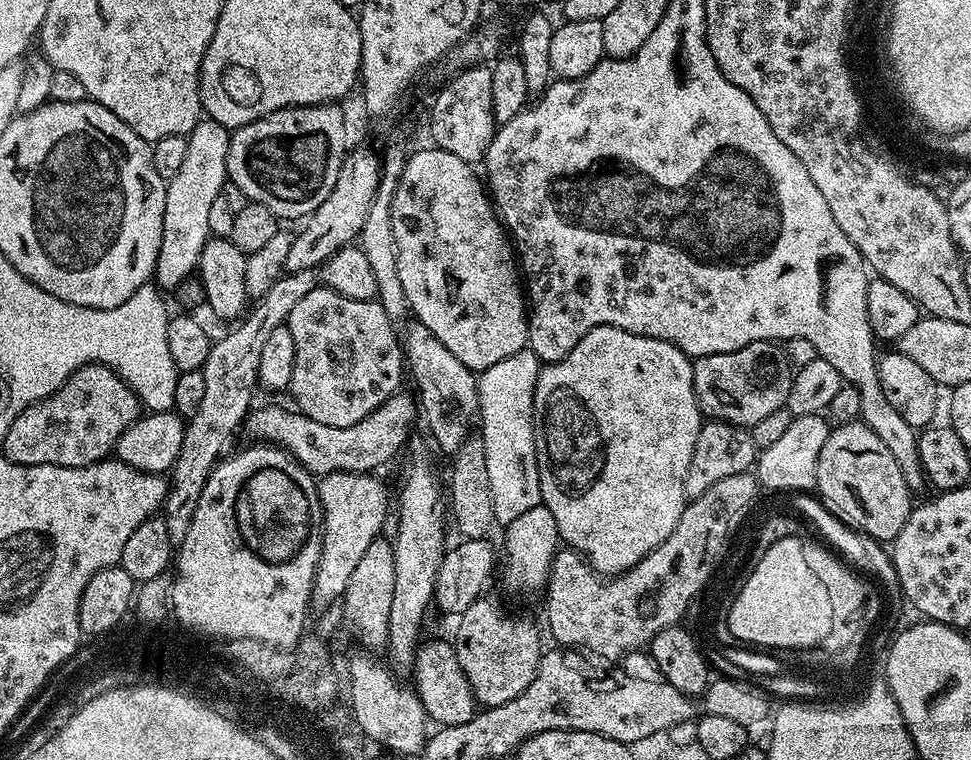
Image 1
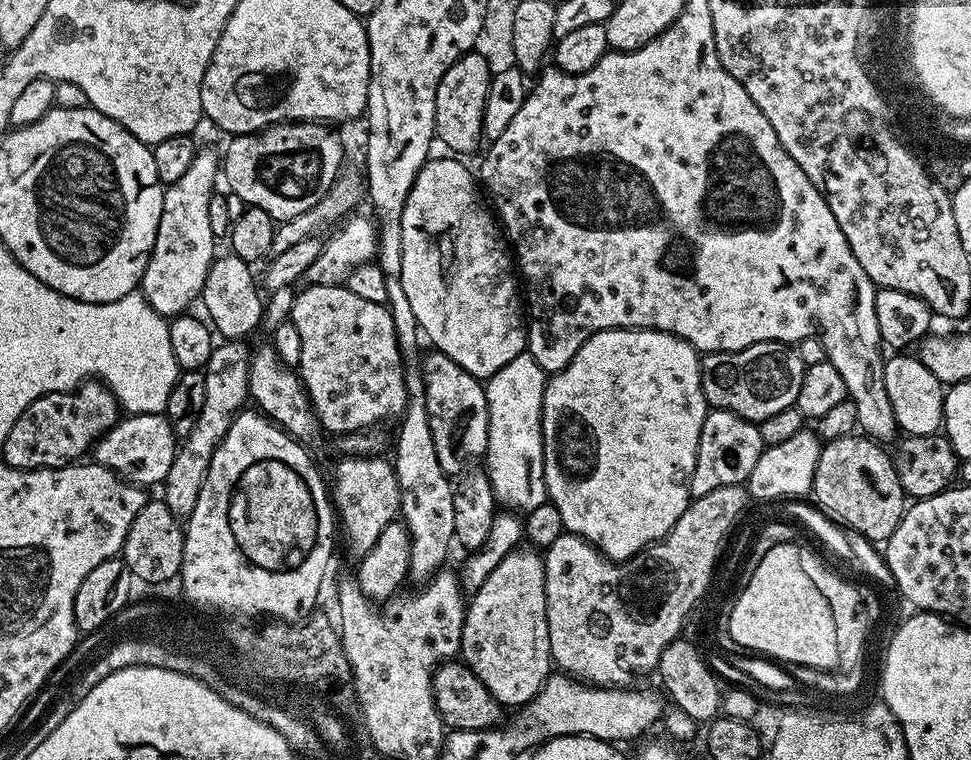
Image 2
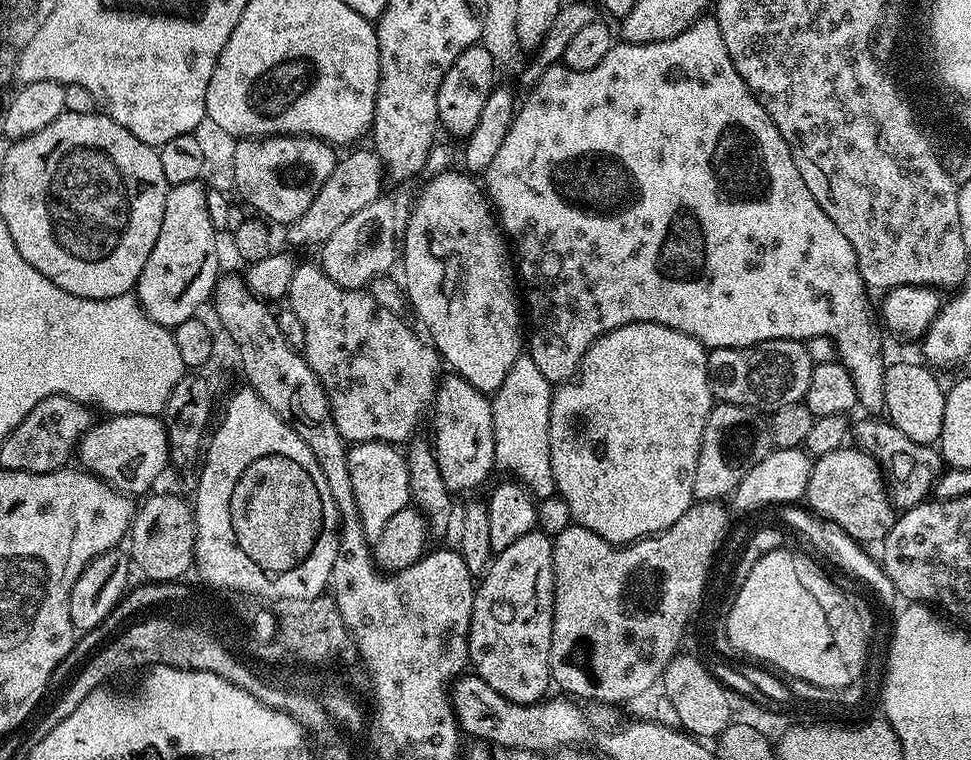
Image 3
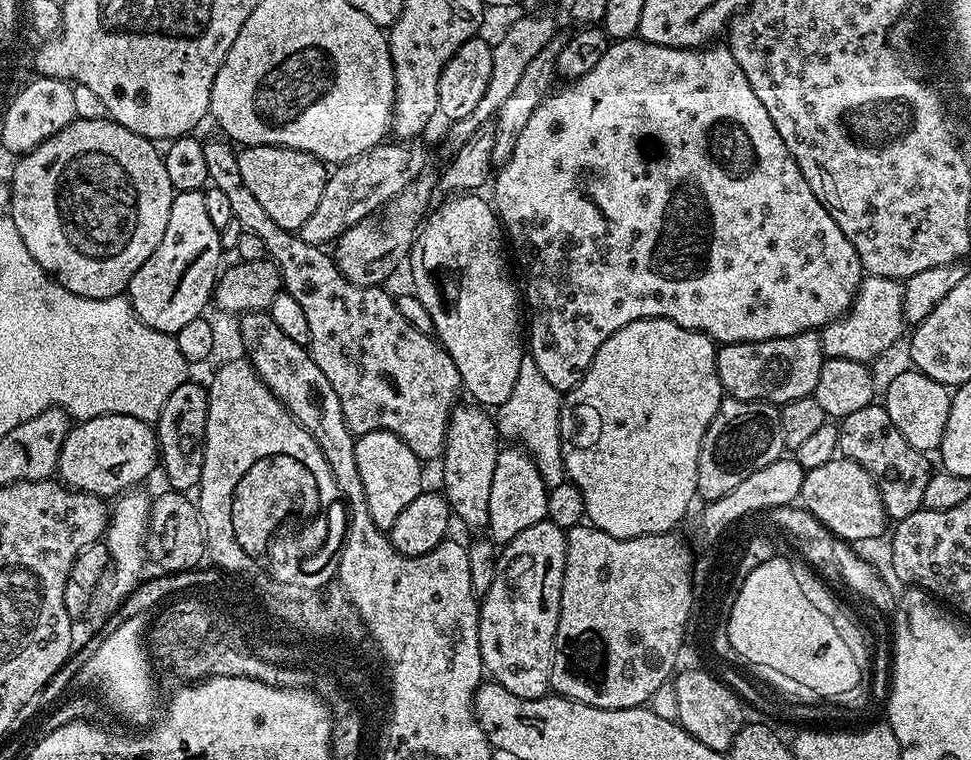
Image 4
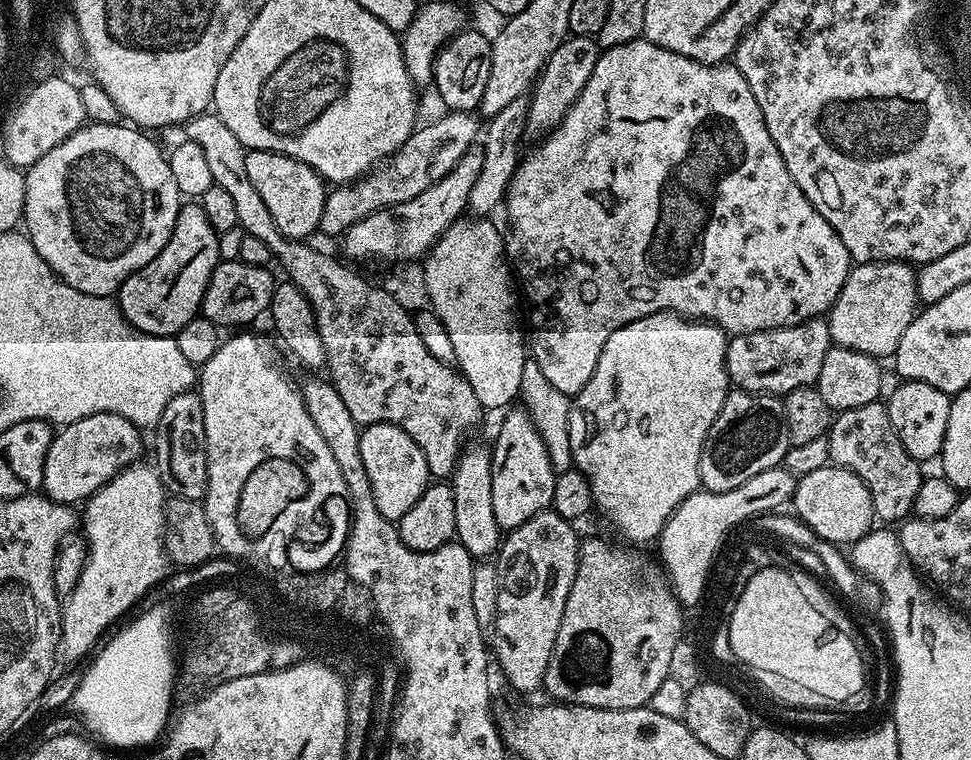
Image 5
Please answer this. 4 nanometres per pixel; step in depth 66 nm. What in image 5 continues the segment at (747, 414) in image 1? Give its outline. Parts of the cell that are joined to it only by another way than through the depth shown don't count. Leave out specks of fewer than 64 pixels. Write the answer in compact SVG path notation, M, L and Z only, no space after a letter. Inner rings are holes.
M824 318L807 320L789 328L758 330L732 336L726 346L726 370L733 389L781 398L799 388L811 388L822 370L822 358L833 347Z

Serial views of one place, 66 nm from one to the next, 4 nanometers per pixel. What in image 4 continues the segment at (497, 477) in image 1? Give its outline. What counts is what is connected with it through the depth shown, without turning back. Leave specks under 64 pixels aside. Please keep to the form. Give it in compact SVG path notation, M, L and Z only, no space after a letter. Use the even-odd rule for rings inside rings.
M526 358L518 370L518 382L514 382L514 390L510 390L510 398L500 405L495 417L497 433L505 441L515 442L531 454L532 461L538 466L538 474L542 474L542 482L549 489L566 482L560 437L561 403L562 393L546 382L542 370L538 370L532 359Z

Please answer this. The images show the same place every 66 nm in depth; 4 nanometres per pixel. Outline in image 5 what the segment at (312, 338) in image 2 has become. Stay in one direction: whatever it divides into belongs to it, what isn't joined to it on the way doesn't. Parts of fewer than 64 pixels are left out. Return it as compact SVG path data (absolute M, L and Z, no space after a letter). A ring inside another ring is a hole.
M209 110L189 118L186 131L188 131L186 132L187 139L198 142L198 146L202 146L202 151L206 154L208 165L210 165L210 174L214 174L214 184L222 186L222 190L226 190L230 193L230 199L234 202L234 211L238 213L239 227L243 228L247 235L258 238L262 242L266 242L266 246L272 251L273 257L278 261L278 264L280 260L281 266L284 267L284 272L288 275L285 277L287 277L291 284L298 286L298 290L302 290L302 294L306 294L306 298L314 310L314 318L318 322L318 334L322 334L322 346L326 346L326 358L328 359L326 372L329 372L327 375L330 377L330 382L338 390L342 402L346 402L346 410L350 410L350 418L354 418L354 422L361 426L367 426L369 424L393 424L402 430L406 430L406 434L410 434L410 438L414 438L414 442L418 442L422 454L426 454L429 473L436 478L451 477L452 471L456 469L456 464L460 460L460 453L463 452L466 447L464 435L467 434L468 428L474 427L475 424L479 422L480 415L482 415L480 403L478 402L478 398L474 398L474 390L470 386L470 382L466 382L453 365L438 362L438 358L434 358L434 354L430 354L426 342L422 342L422 338L418 334L415 319L410 315L407 308L403 308L399 305L395 298L386 292L383 286L376 285L375 288L370 281L363 280L354 269L347 268L347 266L352 266L345 263L343 259L340 259L341 261L335 260L334 257L327 256L326 253L319 252L316 248L311 248L311 243L303 240L288 240L280 233L278 226L274 226L274 218L270 218L270 210L266 210L266 202L262 202L258 190L254 190L254 186L250 182L250 177L246 174L246 149L244 144L238 142L238 138L234 138L234 134L227 128L226 122L222 122L222 118L217 116L215 111Z

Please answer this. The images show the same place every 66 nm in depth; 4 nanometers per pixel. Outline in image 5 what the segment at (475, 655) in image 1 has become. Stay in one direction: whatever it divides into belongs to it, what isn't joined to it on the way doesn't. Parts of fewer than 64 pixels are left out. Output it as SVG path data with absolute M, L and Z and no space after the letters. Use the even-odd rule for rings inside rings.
M551 510L534 514L530 522L522 522L514 531L503 537L498 549L500 589L496 620L490 629L490 652L500 663L504 676L520 692L543 689L546 666L558 638L558 626L562 626L562 610L566 610L566 598L570 586L574 586L574 574L578 570L581 537L576 537L573 521L562 518Z

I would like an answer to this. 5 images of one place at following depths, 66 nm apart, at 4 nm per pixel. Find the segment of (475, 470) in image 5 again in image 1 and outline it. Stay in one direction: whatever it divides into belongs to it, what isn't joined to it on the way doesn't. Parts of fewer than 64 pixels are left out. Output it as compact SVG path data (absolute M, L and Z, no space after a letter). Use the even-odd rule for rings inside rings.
M412 322L407 325L408 333L402 336L402 355L406 361L407 371L412 372L416 383L415 395L422 420L428 423L428 432L436 439L436 444L447 454L454 454L473 435L474 425L478 420L480 403L476 382L477 373L466 367L430 330L422 323Z

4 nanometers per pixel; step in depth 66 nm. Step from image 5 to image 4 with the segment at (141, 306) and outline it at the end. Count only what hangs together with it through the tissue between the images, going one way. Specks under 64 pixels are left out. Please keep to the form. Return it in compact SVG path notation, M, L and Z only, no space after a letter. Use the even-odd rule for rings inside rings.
M203 191L176 192L162 242L158 242L154 254L138 266L134 278L128 283L126 295L134 314L138 314L146 326L169 334L175 334L182 330L182 326L194 322L213 299L222 268L220 255L220 229L210 222Z

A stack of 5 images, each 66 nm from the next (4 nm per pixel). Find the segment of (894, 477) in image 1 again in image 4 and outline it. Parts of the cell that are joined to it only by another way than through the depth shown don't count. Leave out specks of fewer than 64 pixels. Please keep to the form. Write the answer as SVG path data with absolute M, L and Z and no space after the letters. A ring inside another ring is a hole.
M837 458L826 462L826 466L807 469L798 500L821 526L847 542L876 540L890 524L874 478L853 460Z

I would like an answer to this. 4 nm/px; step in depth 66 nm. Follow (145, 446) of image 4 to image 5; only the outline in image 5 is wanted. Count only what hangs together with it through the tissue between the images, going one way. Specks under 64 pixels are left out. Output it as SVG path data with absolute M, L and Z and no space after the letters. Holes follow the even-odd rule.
M90 414L90 418L78 418L78 422L63 425L53 435L46 452L43 495L73 506L87 501L110 478L141 459L140 436L141 429L118 414Z

